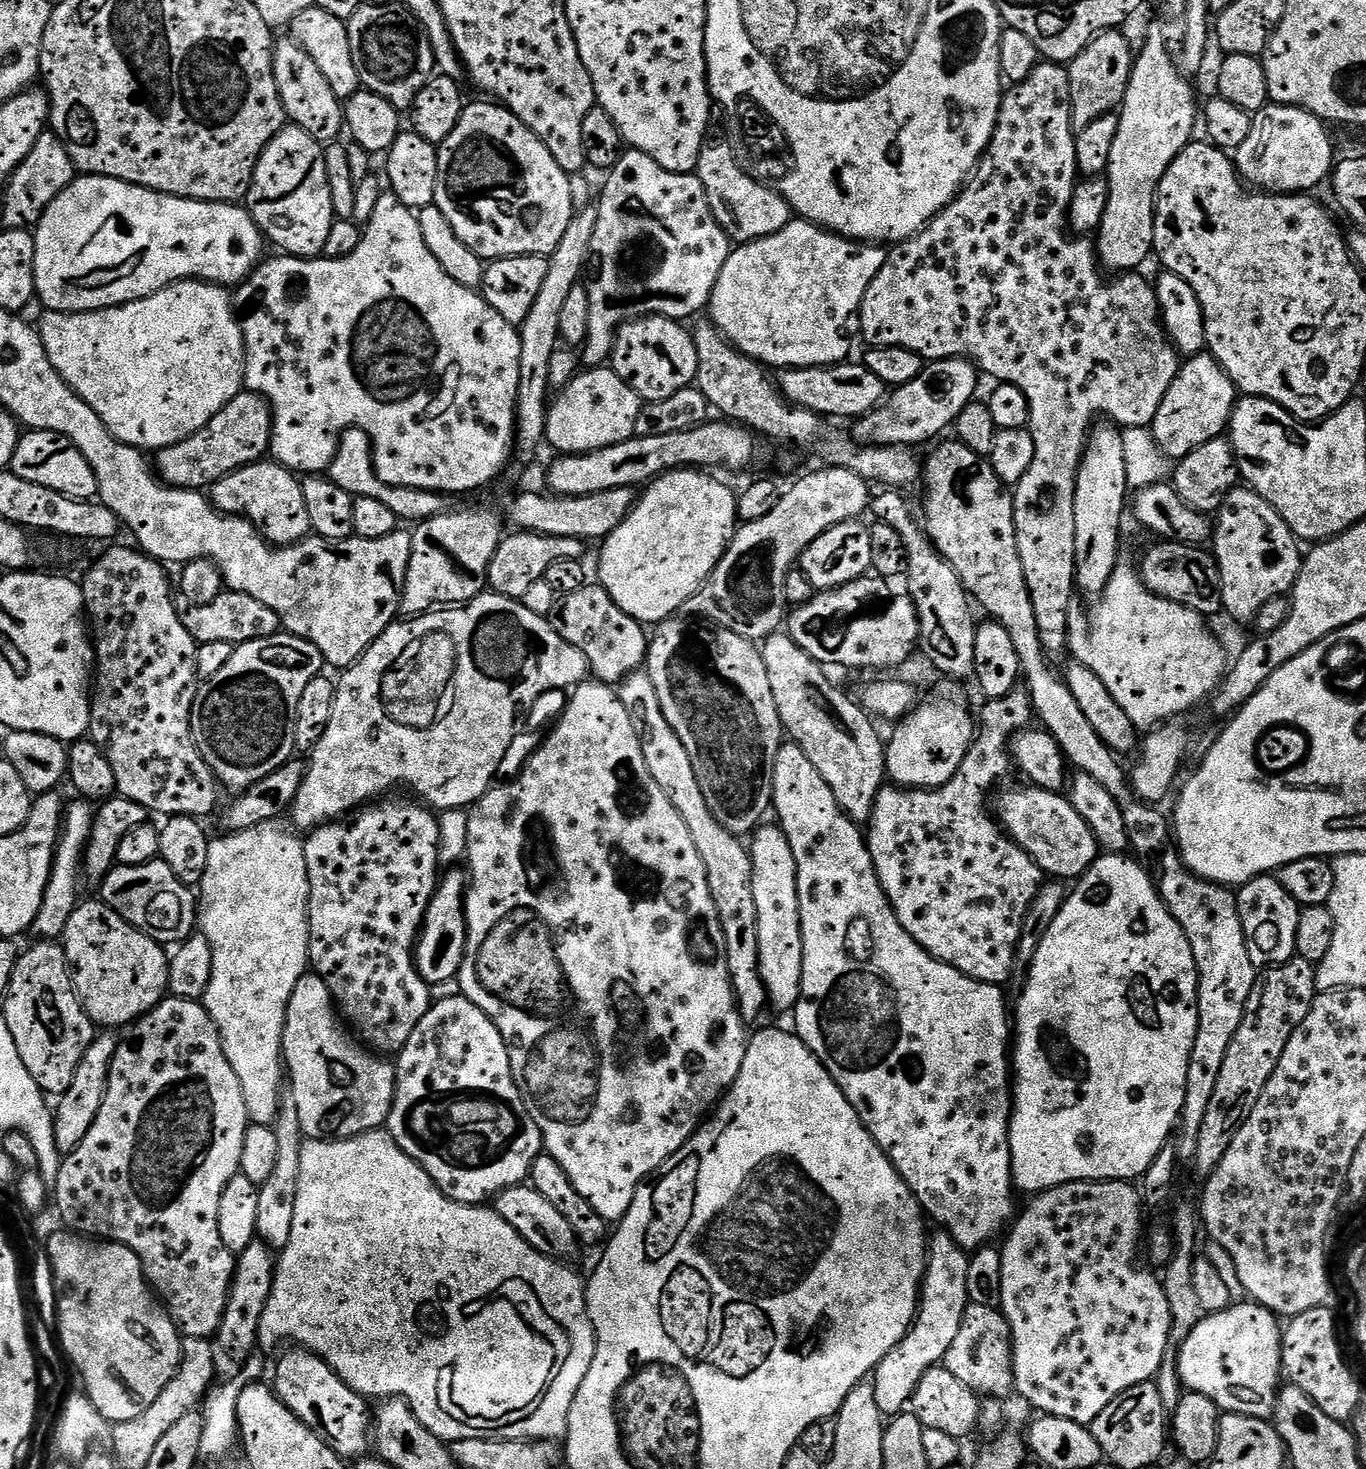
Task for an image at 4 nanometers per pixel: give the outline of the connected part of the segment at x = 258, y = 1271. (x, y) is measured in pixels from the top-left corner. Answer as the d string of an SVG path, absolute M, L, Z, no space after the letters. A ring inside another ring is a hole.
M259 1239L246 1246L246 1250L236 1256L236 1273L232 1275L232 1288L228 1291L224 1317L214 1337L217 1371L222 1374L225 1372L225 1377L235 1377L246 1364L250 1353L257 1347L262 1310L266 1310L266 1302L274 1286L277 1263L273 1249Z

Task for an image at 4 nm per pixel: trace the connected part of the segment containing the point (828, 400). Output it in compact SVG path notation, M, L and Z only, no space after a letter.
M852 363L825 364L822 368L781 368L775 373L774 383L784 399L800 408L817 412L819 416L859 418L872 412L885 399L886 386L882 378L865 368L863 363Z

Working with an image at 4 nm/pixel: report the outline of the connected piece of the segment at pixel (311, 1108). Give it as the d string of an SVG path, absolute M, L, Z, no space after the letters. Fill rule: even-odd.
M305 974L298 978L294 994L290 994L284 1019L282 1060L286 1065L287 1079L292 1079L290 1095L298 1106L298 1118L307 1139L349 1140L351 1136L361 1136L363 1132L375 1132L387 1121L396 1093L396 1069L389 1061L388 1064L384 1061L387 1059L369 1051L349 1031L332 1000L326 982L322 982L318 975Z

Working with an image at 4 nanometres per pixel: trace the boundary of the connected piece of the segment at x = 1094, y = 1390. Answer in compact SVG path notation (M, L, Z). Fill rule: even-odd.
M1102 1180L1099 1182L1081 1182L1079 1184L1063 1184L1057 1188L1052 1188L1049 1192L1041 1192L1033 1195L1032 1200L1028 1204L1028 1209L1021 1211L1015 1217L1014 1223L1011 1225L1010 1231L1007 1233L1008 1241L1002 1244L1000 1248L1000 1257L1002 1258L1002 1294L1000 1295L1000 1303L998 1305L1005 1318L1008 1320L1008 1325L1012 1331L1012 1338L1014 1341L1014 1355L1012 1357L1012 1373L1014 1374L1014 1388L1020 1396L1032 1408L1037 1408L1037 1413L1046 1416L1057 1416L1058 1418L1066 1418L1070 1422L1078 1422L1085 1426L1091 1426L1098 1414L1106 1409L1120 1394L1131 1387L1138 1386L1139 1383L1146 1383L1155 1377L1156 1373L1160 1371L1166 1350L1170 1347L1172 1339L1172 1315L1170 1314L1170 1302L1166 1302L1166 1294L1164 1293L1163 1283L1152 1272L1147 1272L1146 1269L1140 1268L1140 1264L1136 1259L1142 1256L1142 1236L1140 1240L1140 1208L1142 1209L1142 1201L1139 1191L1131 1183L1121 1182L1119 1180Z

